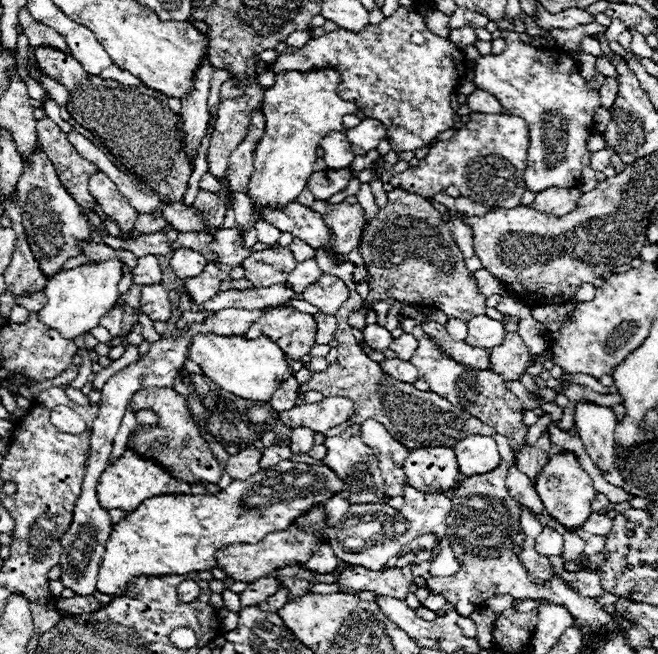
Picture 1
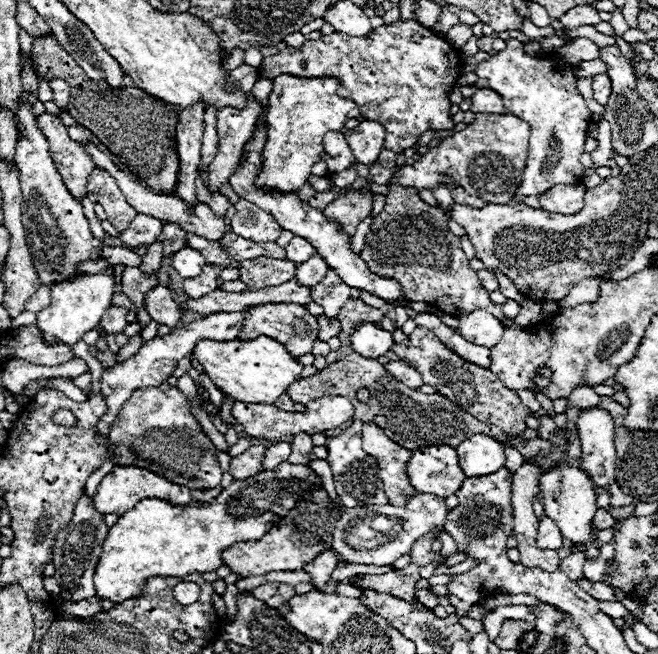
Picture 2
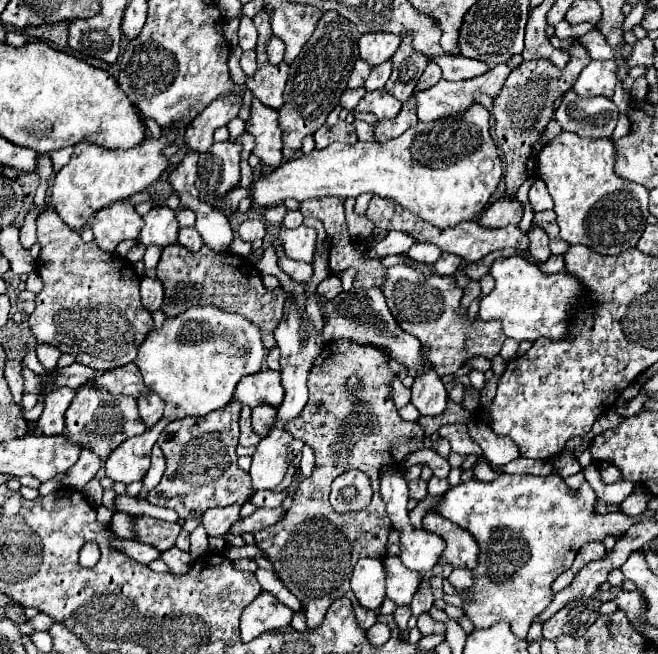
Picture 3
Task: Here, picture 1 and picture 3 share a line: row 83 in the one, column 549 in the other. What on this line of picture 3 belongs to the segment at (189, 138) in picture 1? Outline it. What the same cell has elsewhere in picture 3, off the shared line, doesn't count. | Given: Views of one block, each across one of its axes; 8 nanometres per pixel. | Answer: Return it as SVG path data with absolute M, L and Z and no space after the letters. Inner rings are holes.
M540 178L534 180L534 184L532 184L530 192L528 192L528 198L530 198L530 206L532 206L534 212L552 210L552 206L554 206L554 204L552 204L552 196L548 194L546 184L544 184Z

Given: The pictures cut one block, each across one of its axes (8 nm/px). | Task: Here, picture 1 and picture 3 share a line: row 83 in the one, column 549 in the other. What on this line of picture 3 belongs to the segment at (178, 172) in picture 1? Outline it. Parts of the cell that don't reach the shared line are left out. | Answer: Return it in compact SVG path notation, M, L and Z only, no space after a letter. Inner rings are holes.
M574 40L568 48L570 62L560 70L546 58L522 62L518 68L512 70L510 78L504 82L500 96L494 100L492 116L496 120L496 144L504 156L506 162L506 194L514 196L520 184L526 178L532 178L536 174L536 156L532 150L532 144L540 138L540 132L546 128L548 120L554 116L552 104L564 94L564 90L570 90L582 72L582 68L590 62L588 50Z

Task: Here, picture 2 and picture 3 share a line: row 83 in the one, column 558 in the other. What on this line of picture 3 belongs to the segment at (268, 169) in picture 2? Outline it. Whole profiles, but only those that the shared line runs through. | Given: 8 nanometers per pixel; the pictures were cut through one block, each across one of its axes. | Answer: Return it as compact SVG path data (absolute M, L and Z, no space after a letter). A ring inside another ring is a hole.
M520 256L492 262L488 274L494 278L496 286L488 296L480 300L478 316L484 322L498 320L502 324L504 334L518 342L522 340L534 342L538 338L560 340L568 334L570 312L574 304L582 302L584 298L584 288L574 276L566 272L558 272L550 276L542 274L538 264L530 264Z

